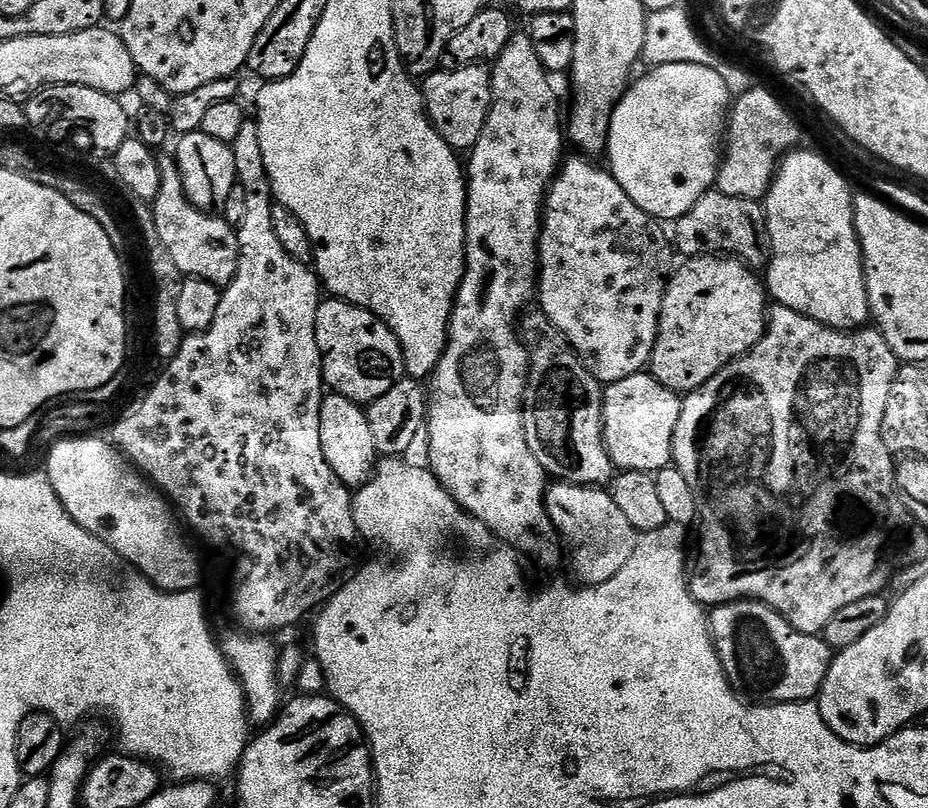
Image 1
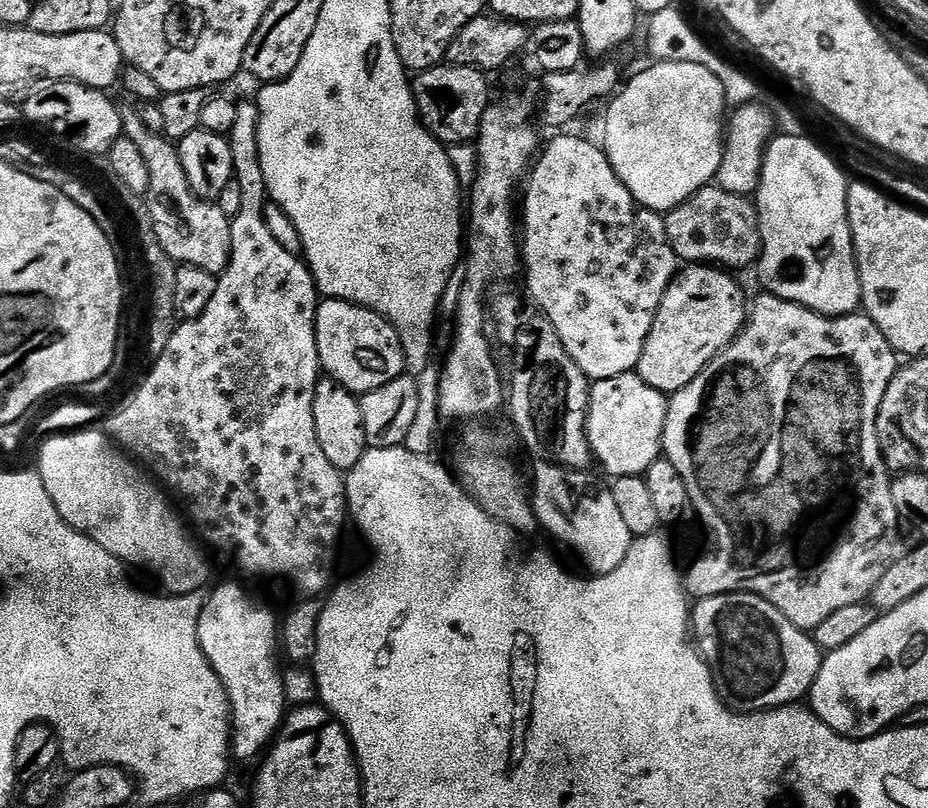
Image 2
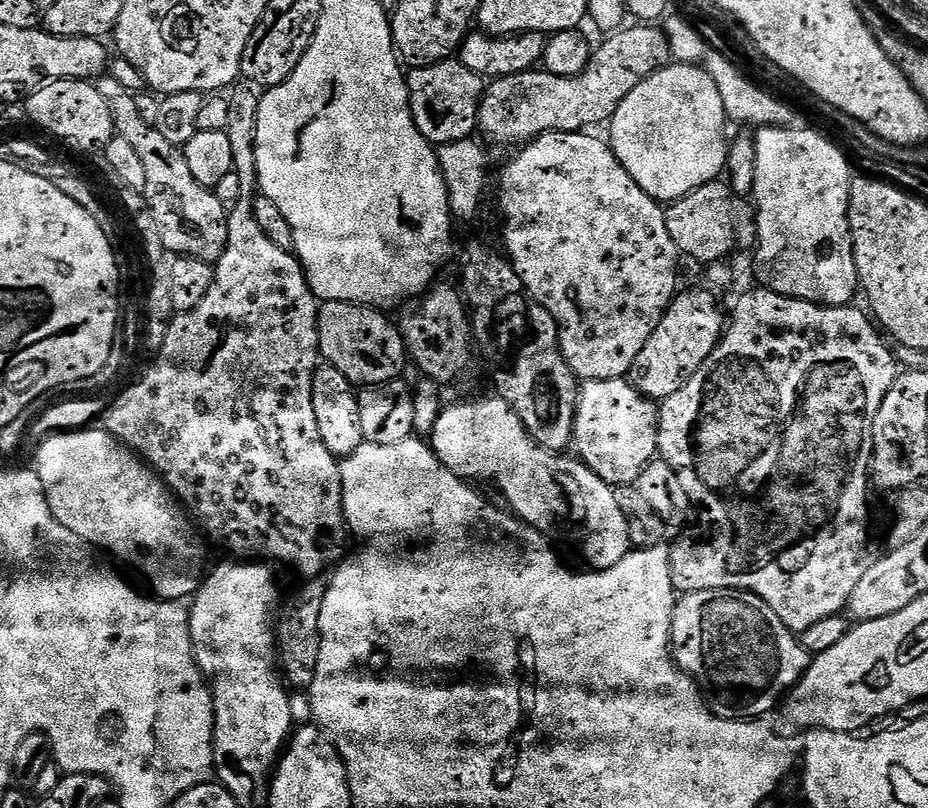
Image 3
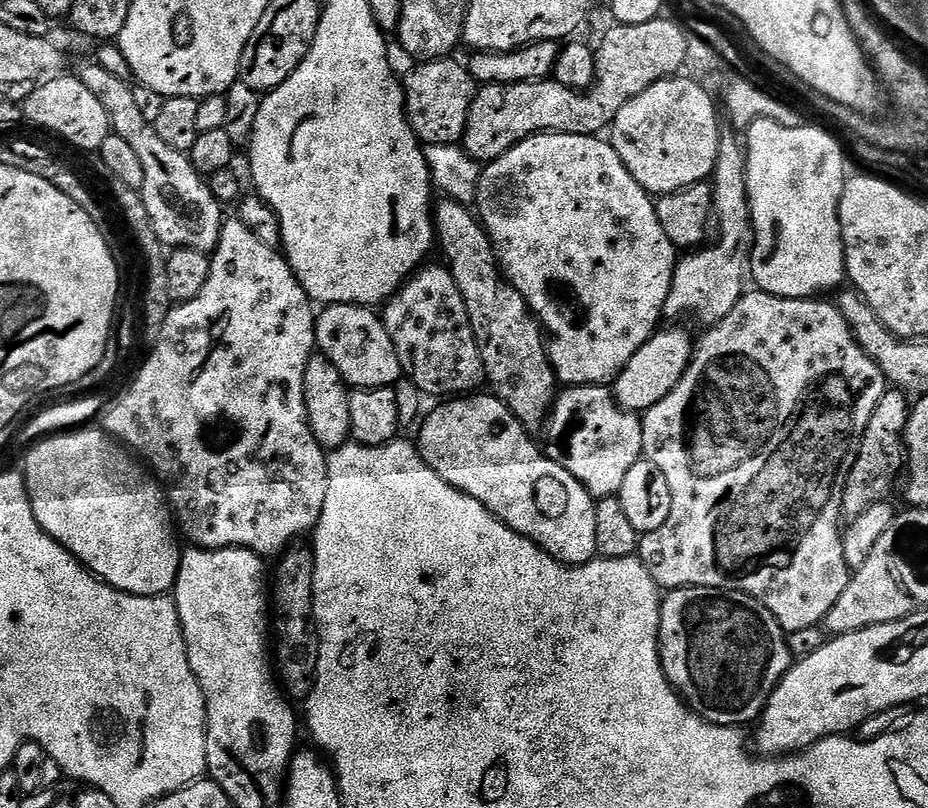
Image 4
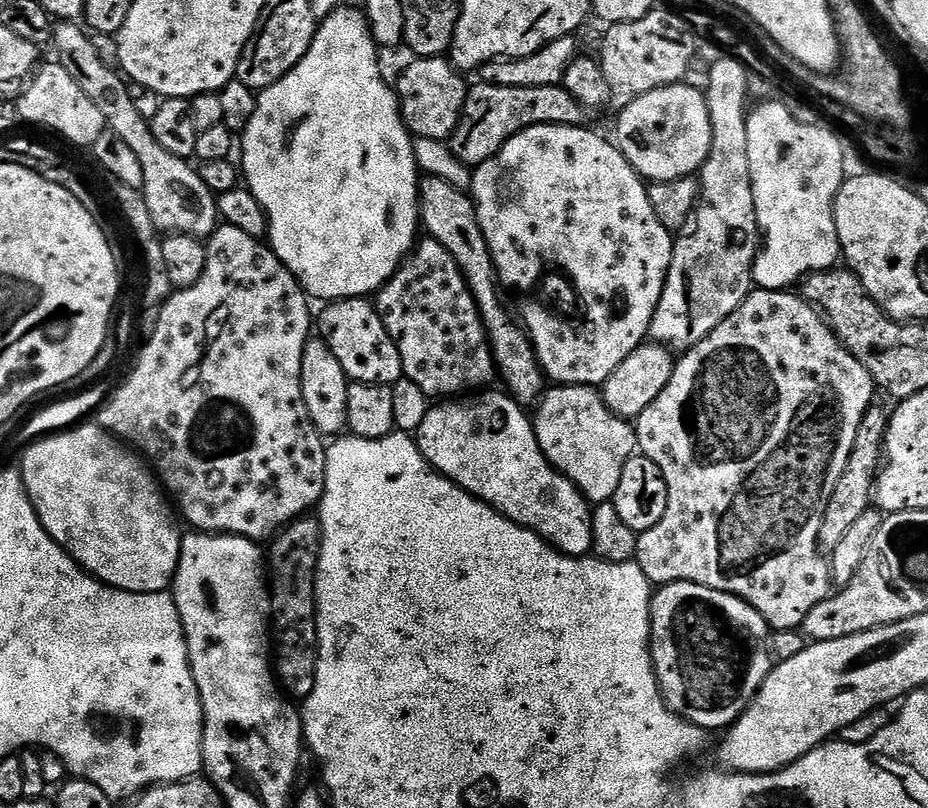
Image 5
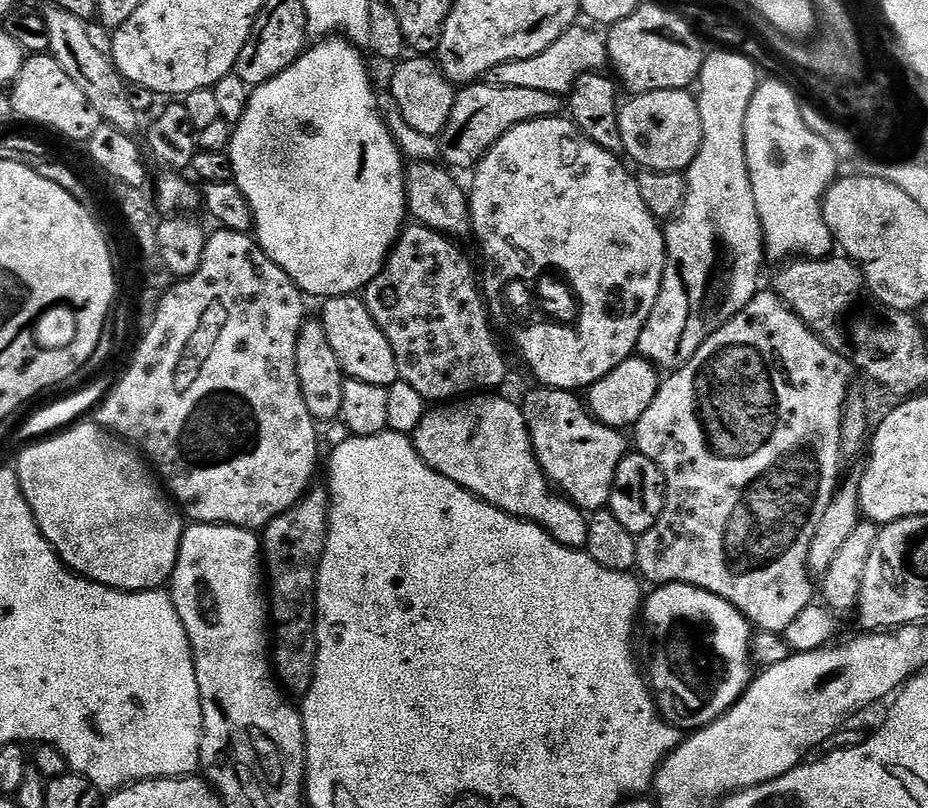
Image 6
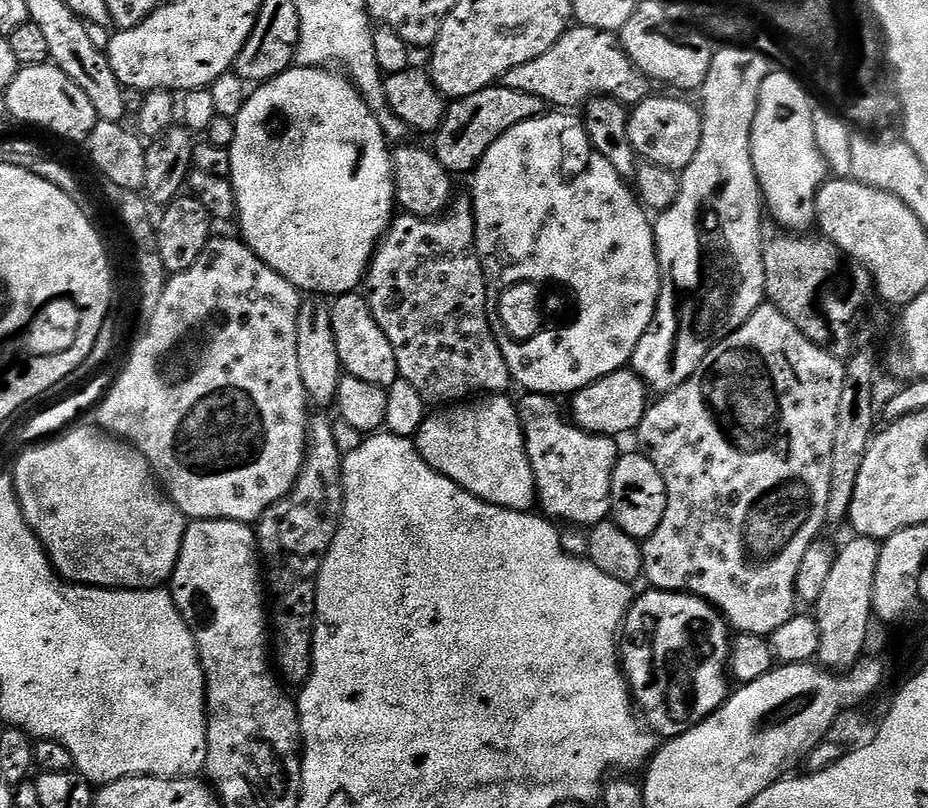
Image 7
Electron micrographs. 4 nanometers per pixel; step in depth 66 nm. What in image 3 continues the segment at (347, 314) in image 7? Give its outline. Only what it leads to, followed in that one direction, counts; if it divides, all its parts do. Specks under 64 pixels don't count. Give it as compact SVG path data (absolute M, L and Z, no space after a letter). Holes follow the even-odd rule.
M327 301L320 309L320 354L327 363L332 364L353 386L375 386L389 384L397 379L406 363L404 338L395 323L387 320L383 311L366 308L363 304L343 304L342 302Z

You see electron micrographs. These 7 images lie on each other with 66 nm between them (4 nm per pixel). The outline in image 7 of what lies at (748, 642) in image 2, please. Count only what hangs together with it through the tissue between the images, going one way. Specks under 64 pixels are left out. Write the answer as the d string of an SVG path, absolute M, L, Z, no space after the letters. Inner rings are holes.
M647 590L647 591L648 591L648 592L644 592L644 593L642 593L642 594L641 594L641 596L640 596L640 593L639 593L639 595L637 595L637 596L636 596L636 597L635 597L635 599L633 599L633 601L632 601L632 606L631 606L631 608L629 608L629 609L628 609L628 614L627 614L627 616L625 616L625 618L624 618L624 623L623 623L623 625L622 625L622 671L623 671L623 673L624 673L624 675L625 675L625 677L626 677L626 679L627 679L627 681L628 681L628 683L629 683L629 685L631 685L631 687L632 687L632 688L633 688L633 689L634 689L634 692L635 692L635 695L636 695L636 696L637 696L637 697L638 697L638 708L639 708L639 711L640 711L640 712L641 712L641 713L642 713L642 716L643 716L643 719L644 719L644 720L645 720L645 721L646 721L646 724L647 724L647 727L648 727L648 728L649 728L649 729L651 729L651 731L652 731L652 732L653 732L653 733L655 733L655 735L656 735L656 736L657 736L657 737L660 737L660 738L671 738L671 737L674 737L674 736L681 736L681 734L682 734L682 733L683 733L683 732L686 732L686 731L688 731L688 729L689 729L689 728L692 728L692 727L693 727L693 726L695 726L695 725L696 725L696 724L700 724L700 723L701 723L701 722L702 722L702 721L704 721L704 720L705 720L705 718L706 718L706 717L707 717L707 716L711 716L711 715L712 715L712 713L713 713L713 712L716 712L716 711L717 711L717 710L718 710L718 709L719 709L719 708L720 708L720 705L721 705L721 704L723 704L723 703L724 703L724 701L725 701L725 699L726 699L726 697L727 697L727 696L728 696L728 695L729 695L729 692L730 692L730 687L729 687L729 688L728 688L728 684L727 684L727 682L726 682L726 681L724 681L724 672L725 672L725 676L726 676L726 665L727 665L727 664L728 664L728 663L729 663L729 660L730 660L730 639L729 639L729 640L728 640L728 632L729 632L729 633L730 633L730 628L729 628L729 625L728 625L728 624L727 624L727 623L724 623L724 622L721 622L721 624L716 624L716 623L718 623L718 622L719 622L719 620L722 620L722 616L721 616L721 613L720 613L720 612L719 612L719 611L717 611L717 609L716 609L716 608L715 608L715 607L713 607L713 605L712 605L712 604L711 604L711 603L709 603L709 601L707 601L707 600L705 600L705 599L703 599L703 598L701 598L701 597L698 597L698 596L694 596L694 595L691 595L691 594L685 594L685 593L684 593L684 592L666 592L666 591L663 591L663 590ZM700 624L716 624L716 625L714 625L714 626L713 626L713 628L708 628L708 629L706 629L706 630L705 630L705 632L704 632L704 633L702 633L702 634L701 634L701 636L700 636Z

